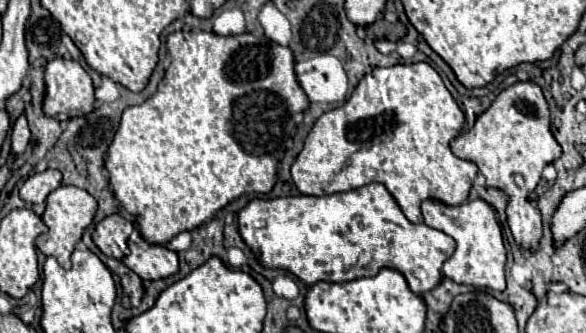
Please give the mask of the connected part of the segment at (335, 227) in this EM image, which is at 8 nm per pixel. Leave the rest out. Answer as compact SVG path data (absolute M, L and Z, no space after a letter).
M380 182L330 196L254 198L240 210L238 230L262 266L290 270L308 286L320 280L348 282L374 276L380 268L392 268L406 278L414 294L424 294L440 284L442 262L456 248L456 242L444 232L412 224Z

